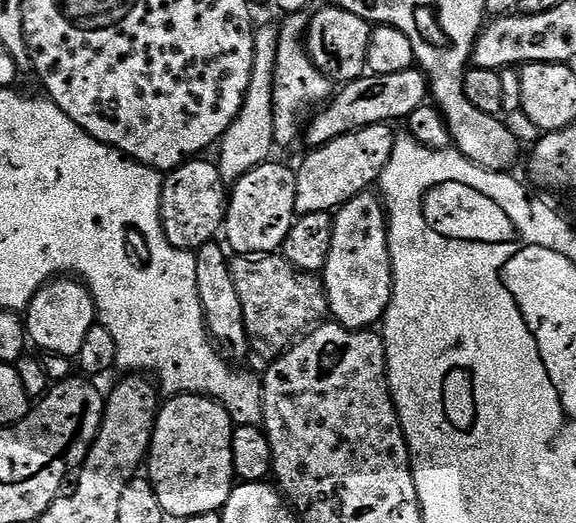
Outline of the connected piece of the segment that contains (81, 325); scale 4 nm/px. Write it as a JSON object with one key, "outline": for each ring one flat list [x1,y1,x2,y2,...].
{"outline":[[54,279,33,296,28,309,24,310,23,320,28,340,32,344,34,341,39,348,46,349,46,354,54,357,73,359,83,347,83,339,87,339,87,331,91,331,91,327,98,320,97,305,93,302,93,296,90,295,88,287,80,280]]}

